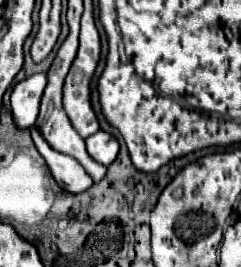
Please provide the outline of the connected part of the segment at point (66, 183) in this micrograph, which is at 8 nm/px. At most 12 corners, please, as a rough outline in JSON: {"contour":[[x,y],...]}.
{"contour":[[36,126],[32,140],[56,184],[78,194],[94,184],[68,154],[58,154]]}

